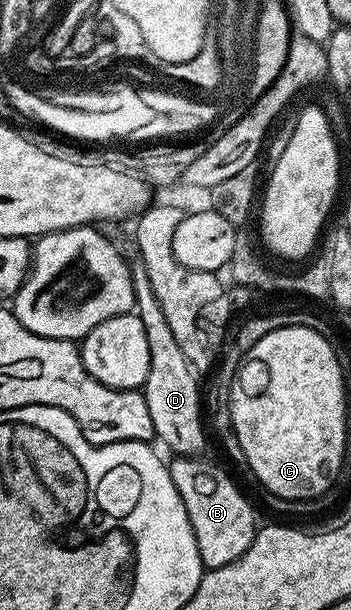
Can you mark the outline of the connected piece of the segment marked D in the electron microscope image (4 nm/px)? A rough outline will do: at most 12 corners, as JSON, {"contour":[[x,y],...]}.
{"contour":[[131,267],[134,312],[150,343],[142,393],[176,456],[200,456],[197,371],[146,268]]}

